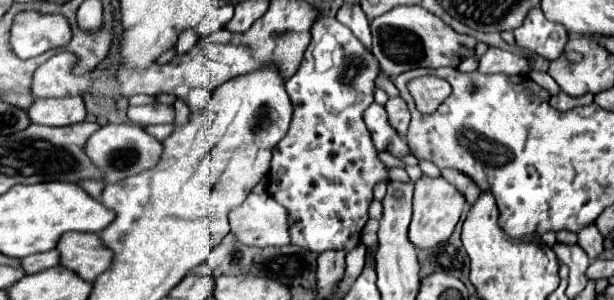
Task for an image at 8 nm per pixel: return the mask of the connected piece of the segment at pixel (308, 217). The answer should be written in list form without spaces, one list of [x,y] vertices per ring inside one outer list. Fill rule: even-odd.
[[[325,16],[325,18],[317,20],[315,26],[313,26],[313,30],[311,30],[311,34],[313,34],[313,40],[311,40],[311,44],[309,44],[309,48],[307,48],[307,52],[305,52],[305,58],[303,58],[303,62],[301,62],[301,66],[299,66],[299,72],[297,72],[291,80],[287,80],[287,84],[285,84],[285,90],[287,90],[291,102],[293,102],[293,118],[291,118],[291,126],[289,126],[285,138],[275,146],[273,160],[271,160],[271,170],[269,170],[269,174],[267,174],[267,192],[269,192],[281,206],[285,206],[285,208],[289,210],[291,244],[301,246],[301,248],[307,248],[307,250],[319,254],[319,252],[325,252],[325,250],[331,250],[331,248],[333,248],[333,250],[351,250],[351,248],[357,246],[357,242],[359,242],[359,238],[361,238],[361,230],[363,230],[363,226],[365,226],[365,222],[367,222],[367,208],[369,208],[369,204],[371,204],[371,200],[373,200],[373,186],[375,186],[379,180],[385,180],[385,178],[387,178],[387,168],[385,168],[385,164],[379,160],[377,150],[375,150],[375,146],[371,144],[371,136],[369,136],[369,132],[367,132],[367,128],[365,128],[365,124],[363,124],[363,112],[365,112],[367,104],[373,102],[375,76],[379,74],[379,62],[377,62],[375,56],[353,36],[353,32],[351,32],[347,26],[339,24],[339,22],[337,22],[335,18],[331,18],[331,16]],[[321,34],[333,34],[333,36],[337,38],[337,48],[339,48],[339,50],[333,52],[333,62],[335,62],[335,64],[333,64],[333,68],[329,68],[327,72],[315,72],[313,56],[311,56],[315,44],[321,40]]]

